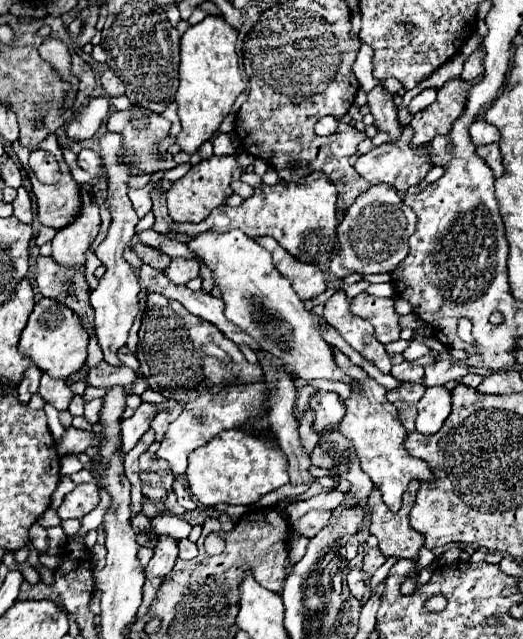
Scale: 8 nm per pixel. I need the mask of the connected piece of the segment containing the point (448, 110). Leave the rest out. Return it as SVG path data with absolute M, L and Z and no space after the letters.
M451 79L437 91L437 103L429 109L417 113L411 121L413 127L413 147L423 147L433 141L437 135L445 135L451 131L453 121L465 111L465 97L473 87L471 81Z

